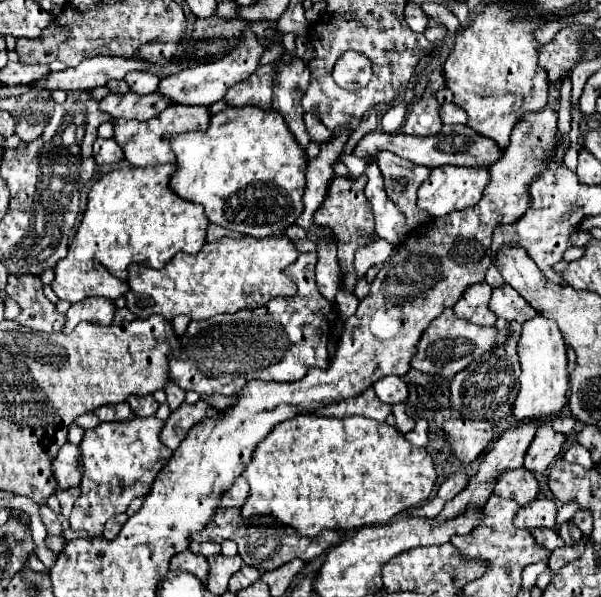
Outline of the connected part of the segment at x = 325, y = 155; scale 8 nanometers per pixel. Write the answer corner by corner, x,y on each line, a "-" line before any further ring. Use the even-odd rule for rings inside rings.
339,131
339,135
335,135
335,139
331,143
321,147
321,155
317,159
309,161
307,187
305,187
305,195
303,195
305,211
297,219
297,225
301,225
303,229
313,229
315,227
313,225
313,213
323,203
327,185
333,179
333,163
339,159
341,149
343,149
347,139
349,139
347,131

